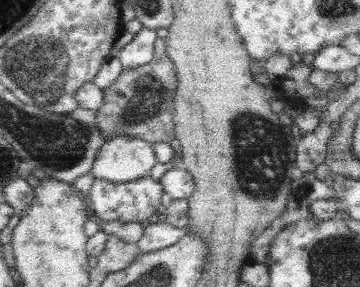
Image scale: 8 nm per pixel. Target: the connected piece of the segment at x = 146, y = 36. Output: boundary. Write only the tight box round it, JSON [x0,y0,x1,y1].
[118,27,157,67]

